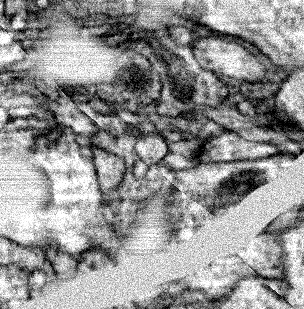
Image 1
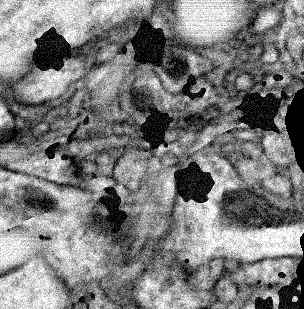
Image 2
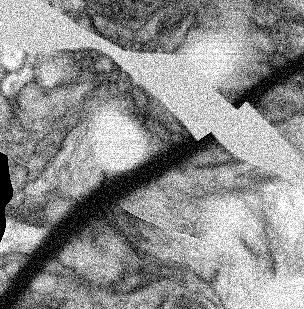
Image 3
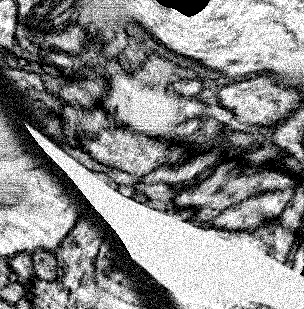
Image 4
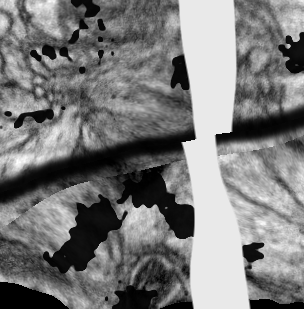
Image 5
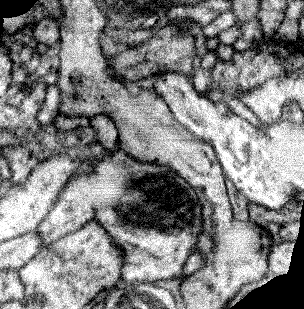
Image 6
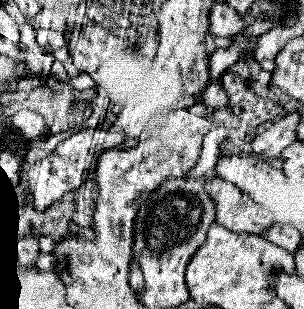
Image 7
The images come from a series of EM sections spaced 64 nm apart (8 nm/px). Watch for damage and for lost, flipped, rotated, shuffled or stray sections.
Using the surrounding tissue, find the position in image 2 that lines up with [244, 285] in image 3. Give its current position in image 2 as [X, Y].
[36, 292]

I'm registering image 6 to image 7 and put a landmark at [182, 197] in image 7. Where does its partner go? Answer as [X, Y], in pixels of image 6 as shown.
[153, 186]

